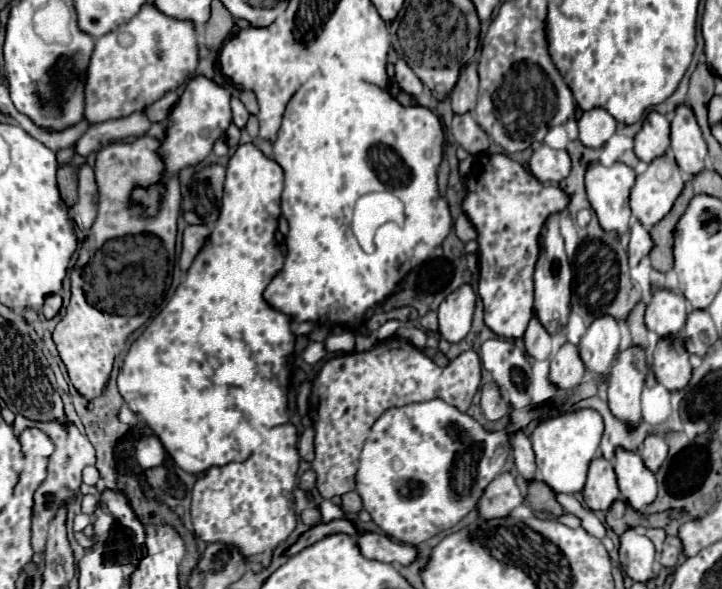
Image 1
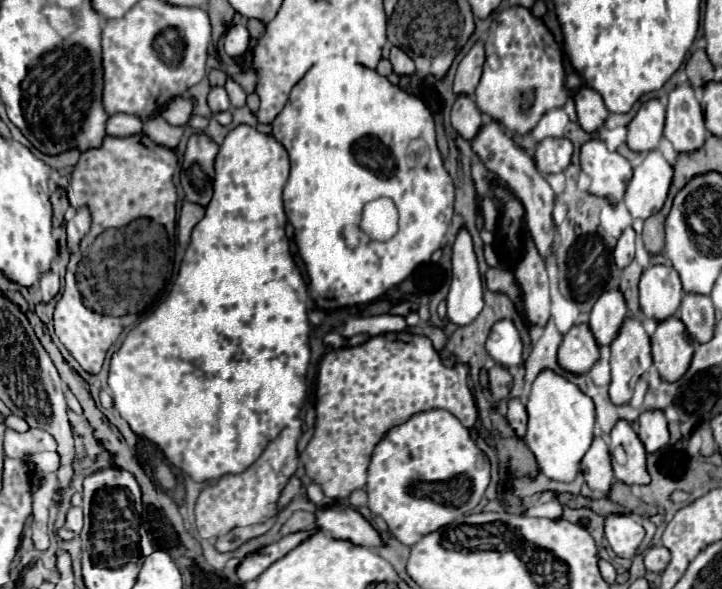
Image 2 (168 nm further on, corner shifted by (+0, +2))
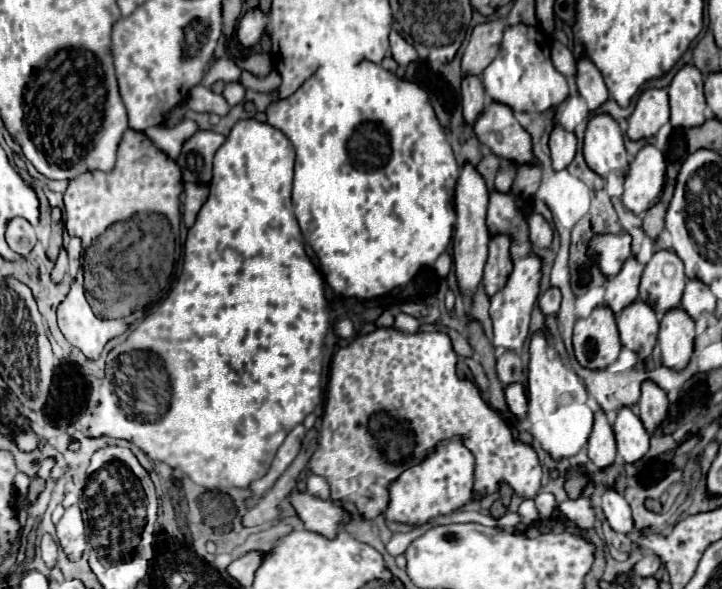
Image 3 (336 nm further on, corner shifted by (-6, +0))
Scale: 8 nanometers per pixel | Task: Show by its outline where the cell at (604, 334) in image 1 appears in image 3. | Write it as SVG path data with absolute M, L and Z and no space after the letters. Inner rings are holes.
M629 256L625 260L621 272L609 280L609 286L605 292L605 304L615 314L619 314L633 300L637 300L641 272L643 272L643 264L639 264L635 256Z

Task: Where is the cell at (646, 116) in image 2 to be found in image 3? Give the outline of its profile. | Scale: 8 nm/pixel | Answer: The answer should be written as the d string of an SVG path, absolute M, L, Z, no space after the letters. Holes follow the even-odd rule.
M645 88L635 104L635 112L629 116L627 136L631 140L651 138L657 130L669 122L669 98L665 88Z

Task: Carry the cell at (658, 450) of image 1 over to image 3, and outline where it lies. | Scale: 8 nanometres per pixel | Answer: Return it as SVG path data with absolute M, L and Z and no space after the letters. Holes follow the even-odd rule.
M645 380L641 384L641 398L637 402L637 414L649 432L655 430L661 424L661 420L667 416L667 406L669 402L667 402L665 390L661 390L655 382Z

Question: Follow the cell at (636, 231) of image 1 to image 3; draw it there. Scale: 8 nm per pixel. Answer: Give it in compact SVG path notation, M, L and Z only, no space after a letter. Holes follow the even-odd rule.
M627 232L593 236L593 242L589 242L587 256L597 262L603 276L611 278L619 274L623 262L631 256L631 236Z

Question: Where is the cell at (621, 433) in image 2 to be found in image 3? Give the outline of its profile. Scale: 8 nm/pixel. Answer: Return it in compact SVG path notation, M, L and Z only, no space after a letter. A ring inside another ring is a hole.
M623 406L617 412L615 420L615 438L617 438L617 452L625 458L625 462L637 462L649 450L649 434L637 416L635 410Z

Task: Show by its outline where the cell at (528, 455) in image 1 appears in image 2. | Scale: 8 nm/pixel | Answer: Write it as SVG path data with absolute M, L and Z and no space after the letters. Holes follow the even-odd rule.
M509 400L507 420L509 420L509 426L515 430L515 434L523 438L523 432L527 430L527 410L519 400Z

